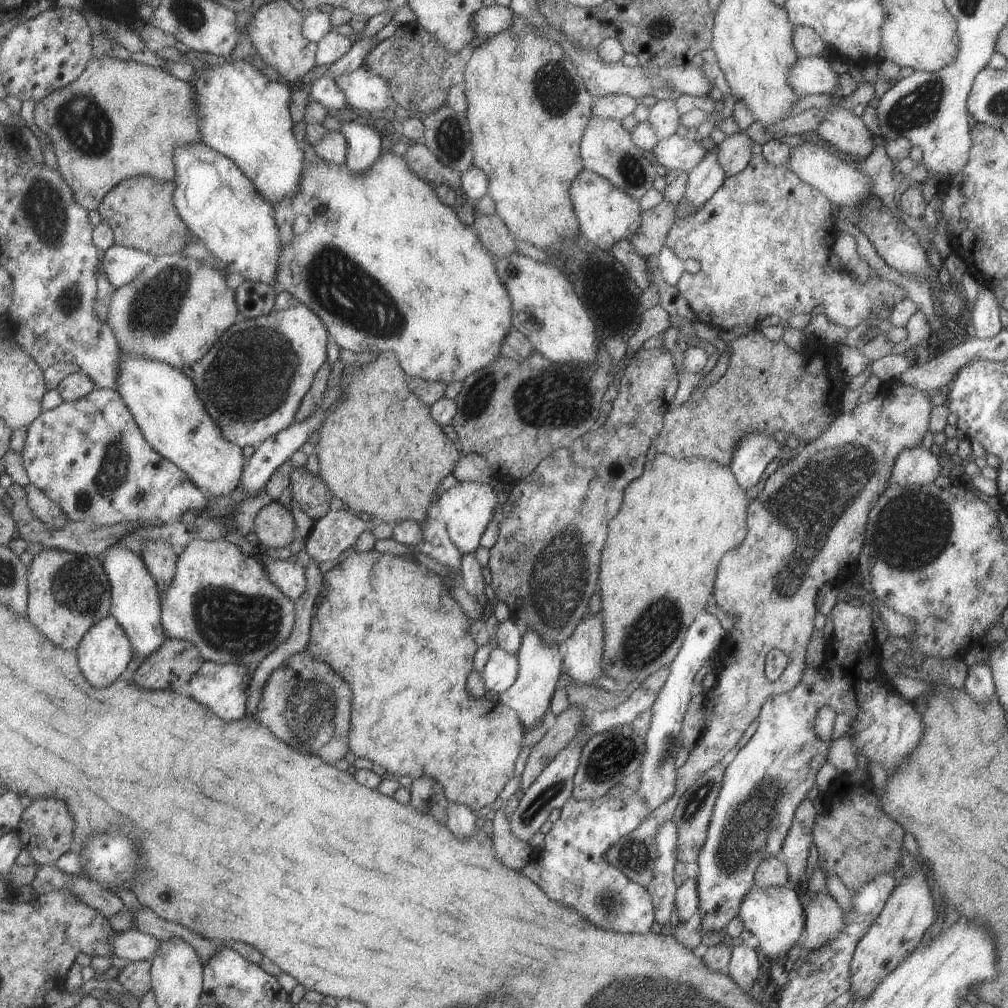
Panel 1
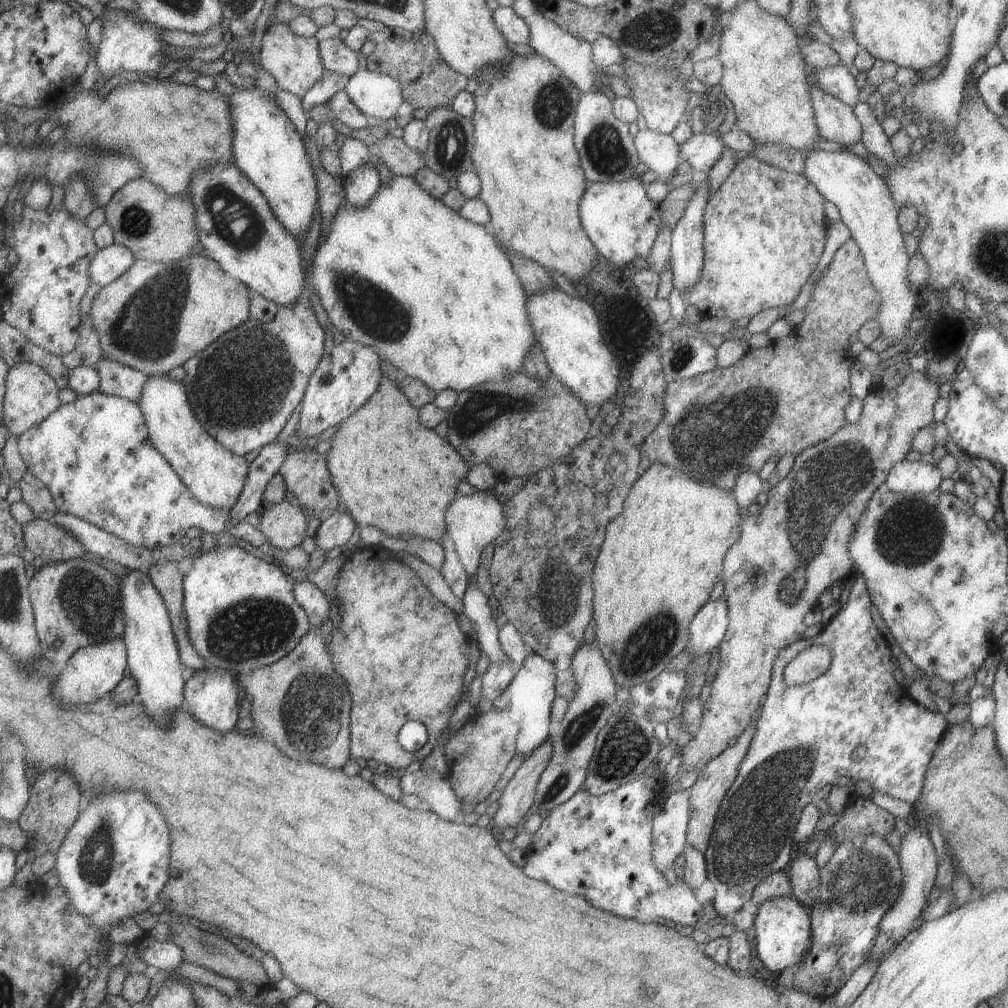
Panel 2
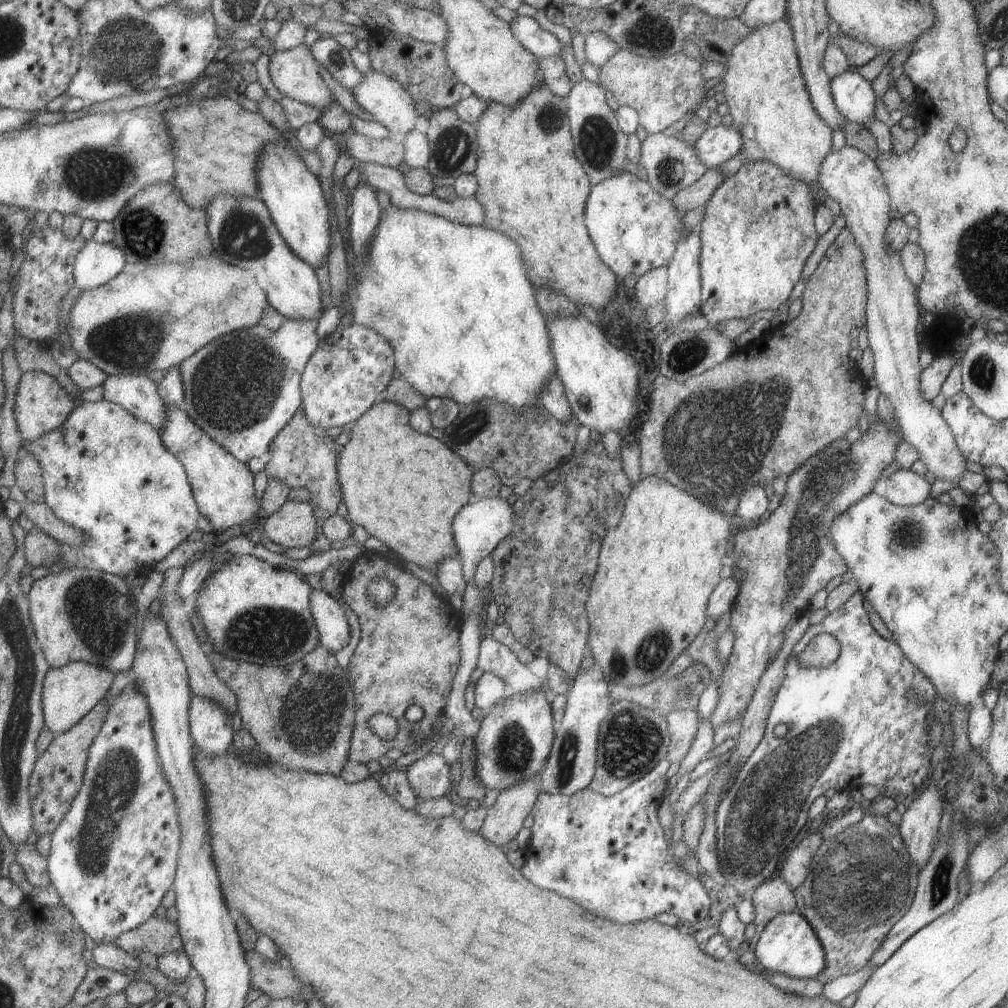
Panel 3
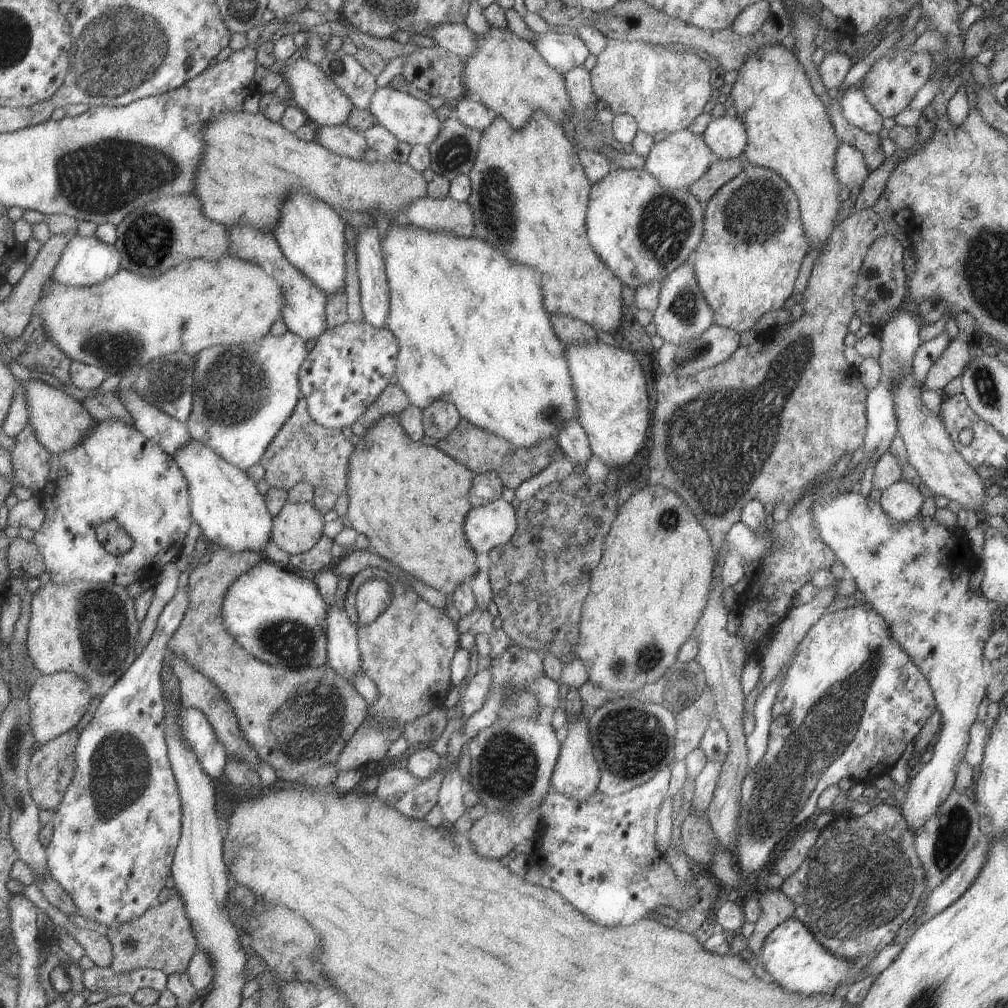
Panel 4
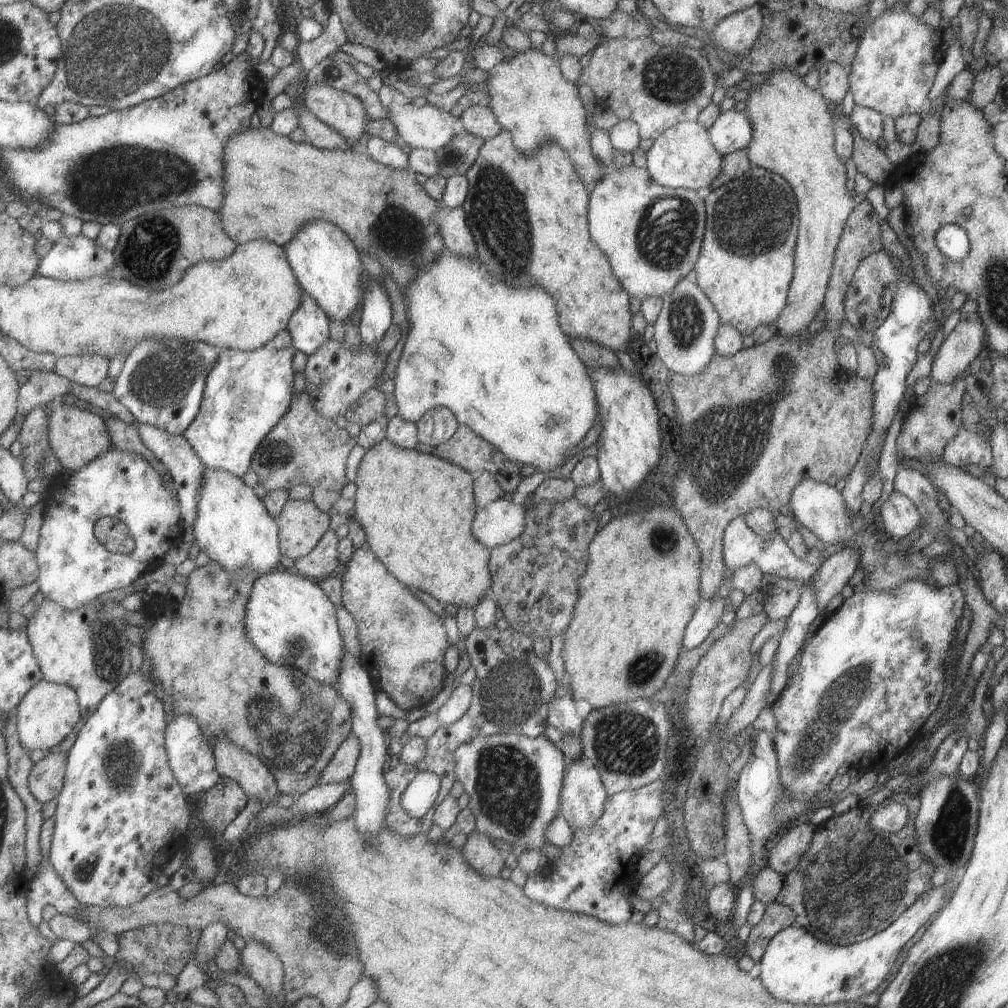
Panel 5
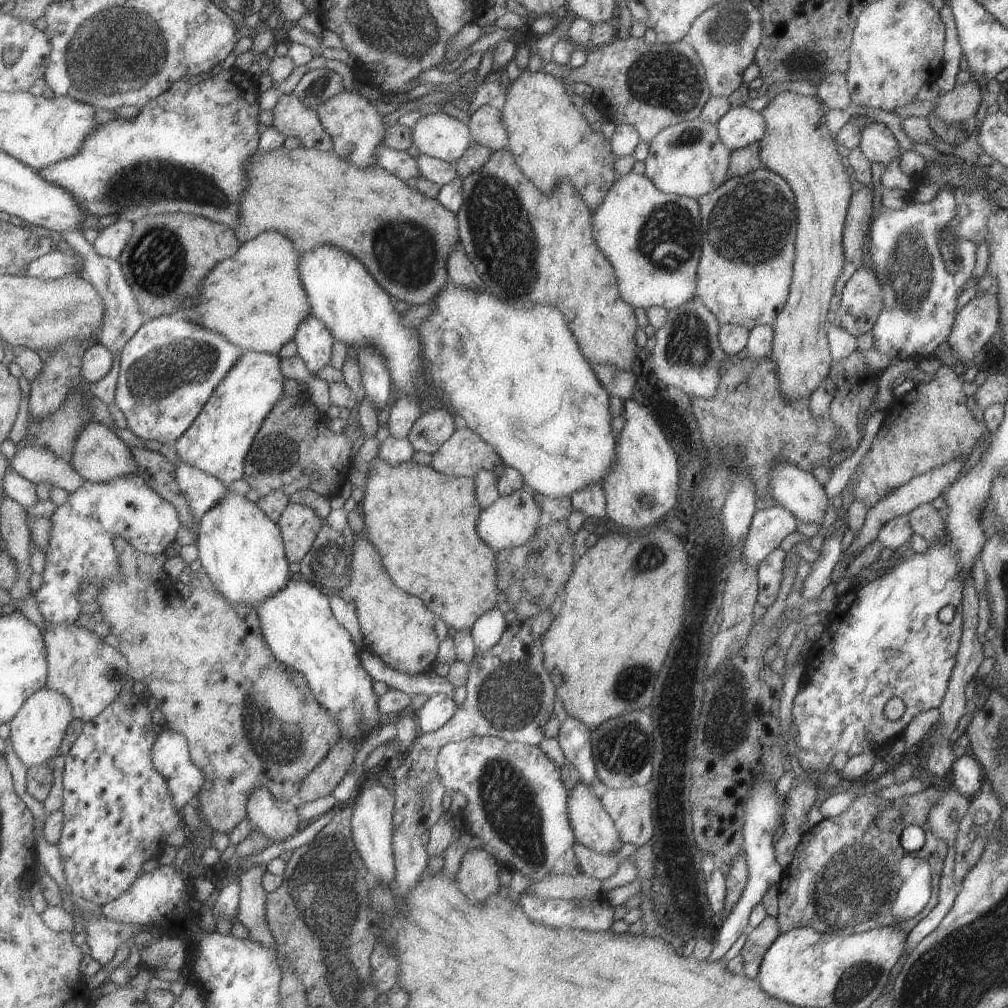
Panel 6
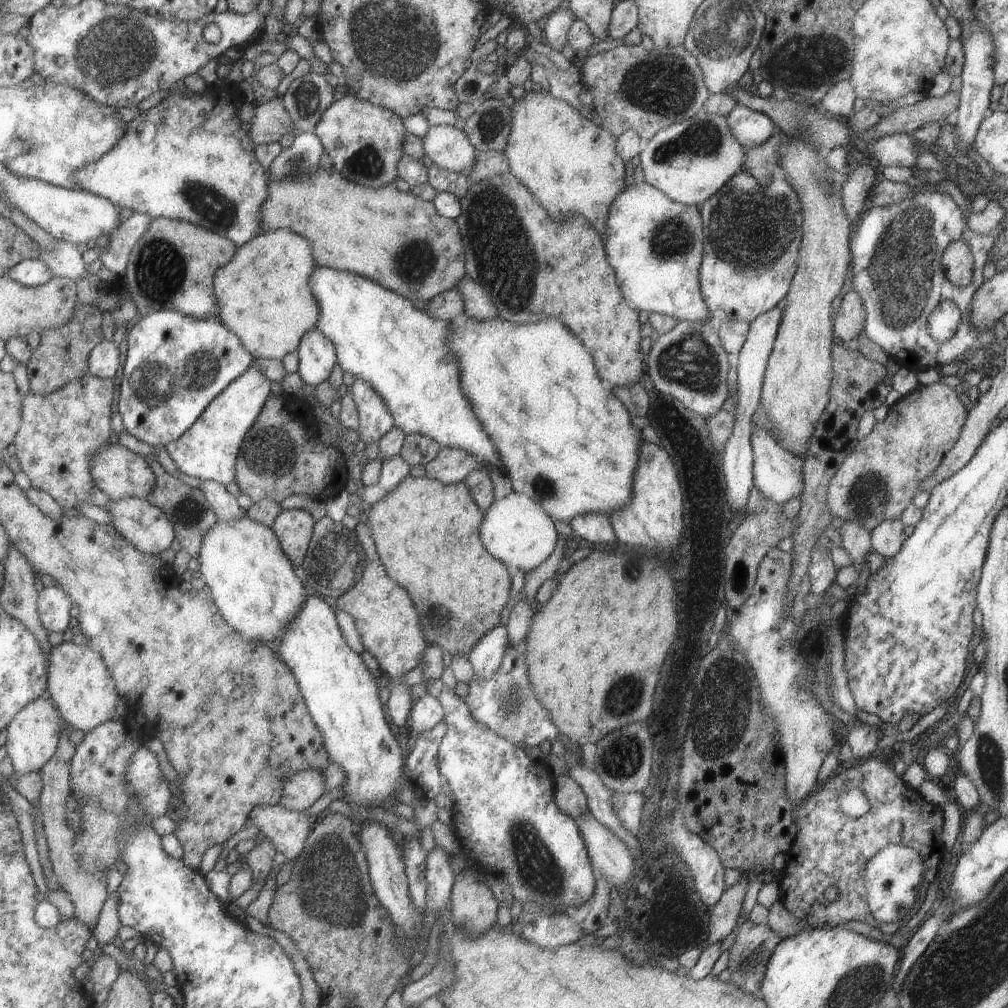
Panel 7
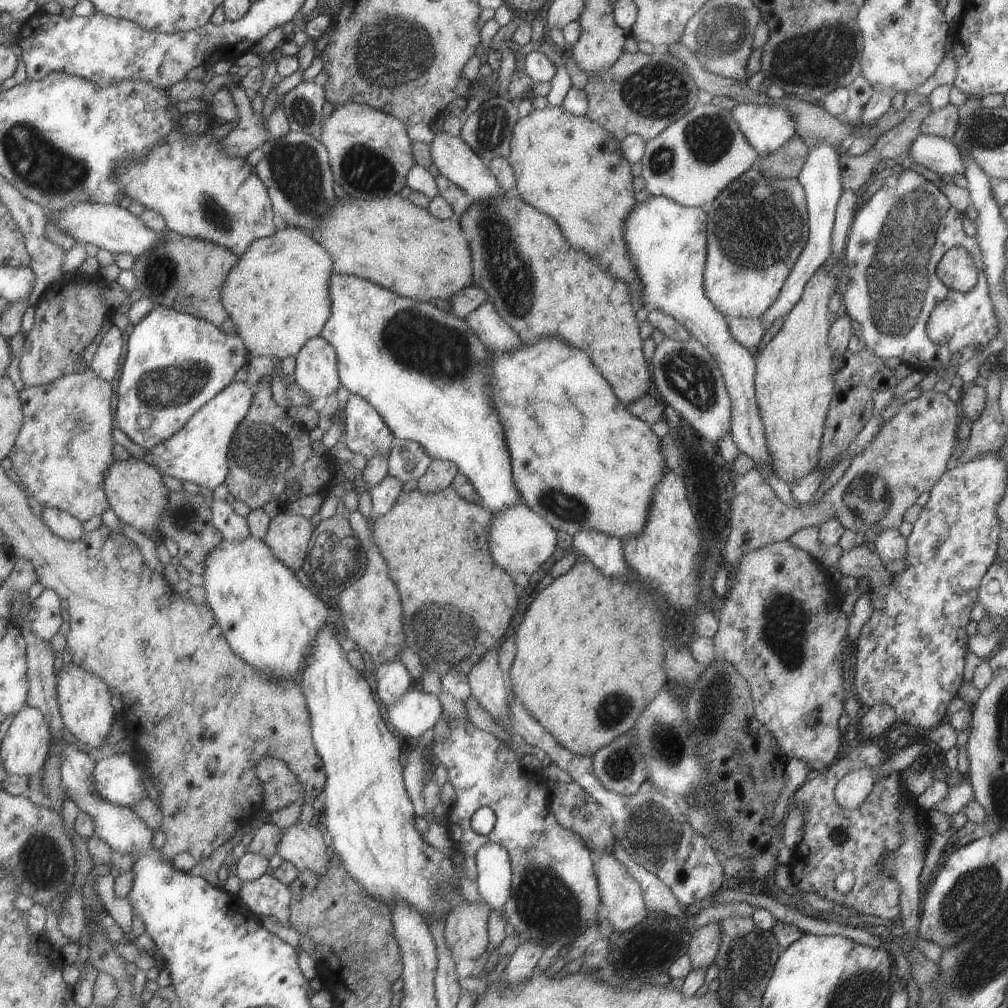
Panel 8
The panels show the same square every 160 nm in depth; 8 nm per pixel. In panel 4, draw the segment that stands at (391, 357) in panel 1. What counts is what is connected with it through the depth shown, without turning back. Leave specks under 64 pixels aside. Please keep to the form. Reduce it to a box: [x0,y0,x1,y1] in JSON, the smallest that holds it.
[343,415,477,594]

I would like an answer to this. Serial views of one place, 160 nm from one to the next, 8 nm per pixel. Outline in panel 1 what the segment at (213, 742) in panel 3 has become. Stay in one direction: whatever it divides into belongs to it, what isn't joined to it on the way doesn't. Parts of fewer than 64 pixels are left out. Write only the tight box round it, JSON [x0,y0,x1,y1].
[185,661,250,720]

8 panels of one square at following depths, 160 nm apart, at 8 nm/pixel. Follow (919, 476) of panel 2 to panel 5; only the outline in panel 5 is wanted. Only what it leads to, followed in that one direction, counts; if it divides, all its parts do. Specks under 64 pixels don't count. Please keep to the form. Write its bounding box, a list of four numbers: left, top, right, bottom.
[877,490,920,539]

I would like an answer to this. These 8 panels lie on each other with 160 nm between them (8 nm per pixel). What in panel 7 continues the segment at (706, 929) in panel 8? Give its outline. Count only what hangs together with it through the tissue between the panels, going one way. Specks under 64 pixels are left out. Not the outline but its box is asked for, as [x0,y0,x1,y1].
[707,874,749,945]

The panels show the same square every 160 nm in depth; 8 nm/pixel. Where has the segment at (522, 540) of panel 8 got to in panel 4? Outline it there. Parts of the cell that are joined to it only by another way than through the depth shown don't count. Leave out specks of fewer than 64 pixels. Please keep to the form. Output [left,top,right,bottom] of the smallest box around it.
[462,497,516,554]

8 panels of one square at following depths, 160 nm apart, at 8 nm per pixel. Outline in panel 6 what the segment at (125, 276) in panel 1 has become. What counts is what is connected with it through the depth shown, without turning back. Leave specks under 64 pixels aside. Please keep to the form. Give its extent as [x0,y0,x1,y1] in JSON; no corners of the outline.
[26,248,83,280]

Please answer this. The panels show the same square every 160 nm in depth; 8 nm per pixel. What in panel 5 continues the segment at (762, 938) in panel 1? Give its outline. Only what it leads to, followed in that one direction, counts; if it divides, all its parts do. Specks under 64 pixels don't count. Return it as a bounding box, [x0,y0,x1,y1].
[759,886,946,1005]

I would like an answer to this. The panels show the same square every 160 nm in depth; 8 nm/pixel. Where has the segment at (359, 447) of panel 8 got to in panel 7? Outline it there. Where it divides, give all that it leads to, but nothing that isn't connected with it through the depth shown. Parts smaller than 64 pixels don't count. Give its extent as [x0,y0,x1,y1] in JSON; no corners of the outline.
[350,379,394,444]

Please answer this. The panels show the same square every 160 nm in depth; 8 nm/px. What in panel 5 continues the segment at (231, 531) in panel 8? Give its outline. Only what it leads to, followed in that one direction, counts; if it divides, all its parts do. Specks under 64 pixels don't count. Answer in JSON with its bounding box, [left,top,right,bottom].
[136,424,204,526]

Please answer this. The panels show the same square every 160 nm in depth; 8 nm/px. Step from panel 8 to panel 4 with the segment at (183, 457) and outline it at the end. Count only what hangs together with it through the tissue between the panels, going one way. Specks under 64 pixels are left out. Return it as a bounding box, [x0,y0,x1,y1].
[184,330,307,471]

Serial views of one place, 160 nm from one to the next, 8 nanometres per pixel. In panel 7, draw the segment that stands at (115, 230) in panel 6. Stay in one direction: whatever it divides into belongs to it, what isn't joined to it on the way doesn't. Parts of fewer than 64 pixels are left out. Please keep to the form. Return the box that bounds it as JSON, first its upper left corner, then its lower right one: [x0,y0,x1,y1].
[82,213,150,275]

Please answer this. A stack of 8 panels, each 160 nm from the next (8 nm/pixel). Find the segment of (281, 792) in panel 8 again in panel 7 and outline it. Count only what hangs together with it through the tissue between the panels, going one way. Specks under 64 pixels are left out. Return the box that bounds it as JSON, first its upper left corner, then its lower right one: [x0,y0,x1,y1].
[279,769,325,812]

